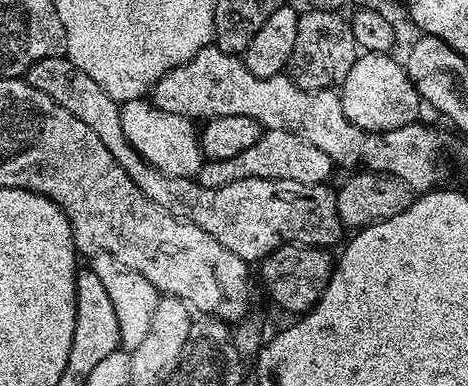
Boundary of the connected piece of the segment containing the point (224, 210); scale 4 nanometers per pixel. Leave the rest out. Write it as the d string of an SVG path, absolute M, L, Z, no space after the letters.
M54 55L37 61L25 72L25 78L33 89L41 89L41 93L53 97L61 109L69 109L73 117L81 117L81 121L101 137L101 145L113 153L117 165L129 173L133 185L137 185L149 201L173 218L197 225L197 229L205 229L209 237L221 241L229 253L237 253L237 257L247 264L258 264L284 243L331 249L339 238L344 238L345 228L335 209L337 195L334 190L330 191L330 186L249 177L229 185L206 187L195 177L186 179L166 175L138 155L135 146L125 137L125 129L121 129L120 104L115 103L113 97L89 77L89 73L81 73L70 59Z

